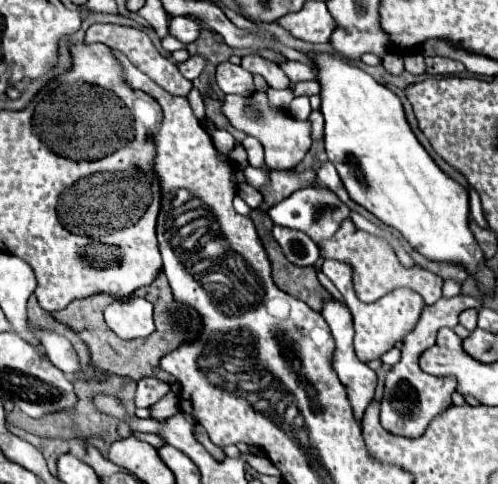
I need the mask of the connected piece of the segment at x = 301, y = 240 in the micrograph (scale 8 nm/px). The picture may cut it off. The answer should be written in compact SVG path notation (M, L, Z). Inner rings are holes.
M282 226L272 228L272 236L280 244L284 256L296 266L314 266L320 258L318 246L300 230L288 230Z

